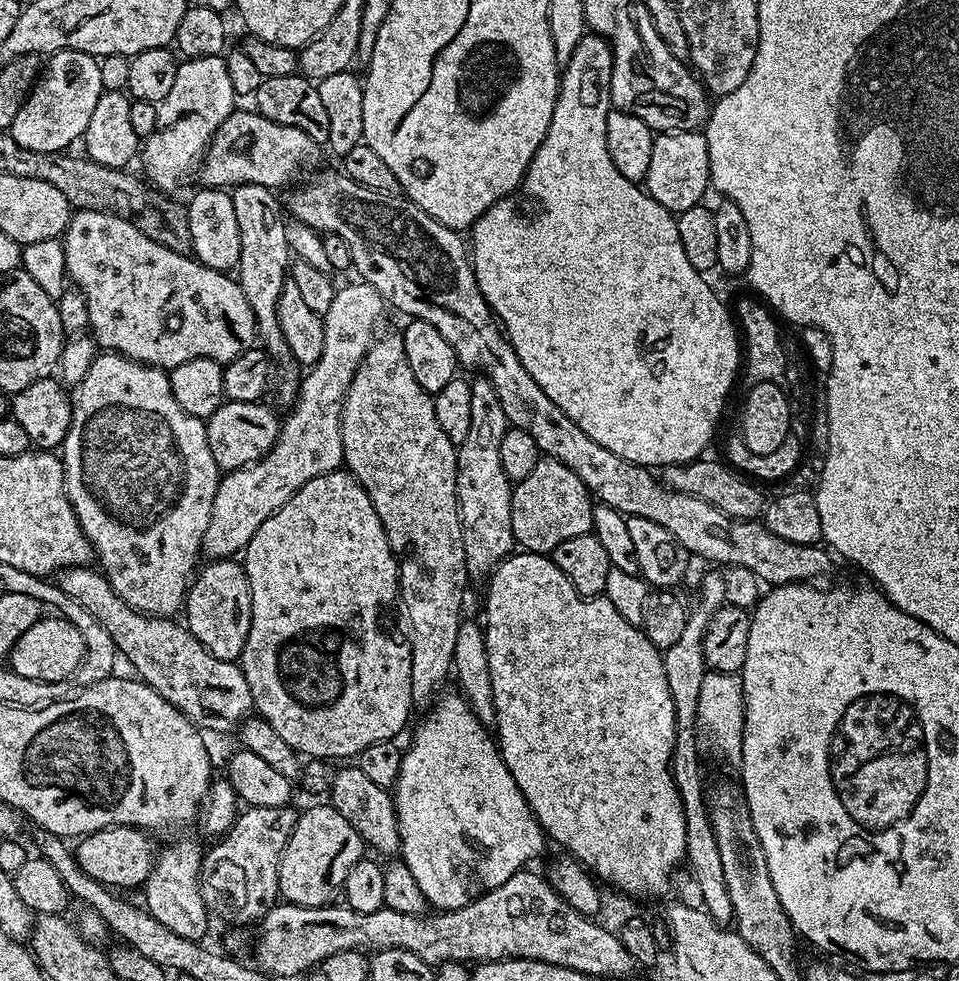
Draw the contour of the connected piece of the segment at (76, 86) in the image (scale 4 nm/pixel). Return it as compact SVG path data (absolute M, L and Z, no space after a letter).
M53 52L47 57L42 75L22 110L18 110L10 129L18 146L39 152L63 152L83 137L90 114L104 91L96 61L97 57L87 56L84 52Z

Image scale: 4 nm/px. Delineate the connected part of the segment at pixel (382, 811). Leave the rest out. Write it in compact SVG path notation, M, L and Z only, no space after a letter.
M357 766L351 768L336 768L336 780L331 786L330 803L332 807L358 830L358 834L369 849L372 848L384 858L392 858L400 850L400 831L398 830L398 818L396 817L396 801L393 793L367 778Z

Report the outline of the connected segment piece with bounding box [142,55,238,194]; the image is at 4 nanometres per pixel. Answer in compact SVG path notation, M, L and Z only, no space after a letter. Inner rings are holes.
M223 55L181 61L178 73L175 74L173 89L157 105L158 122L142 144L145 172L143 175L146 177L147 183L165 194L176 194L179 188L186 187L188 179L191 176L193 179L197 175L202 157L208 151L208 146L211 144L213 136L216 135L216 131L220 129L222 122L226 122L229 114L235 111L236 104L234 103L237 103L237 100L238 97L234 94Z

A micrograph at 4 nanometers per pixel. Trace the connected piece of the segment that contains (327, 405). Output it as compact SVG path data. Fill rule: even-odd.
M355 283L345 288L337 287L330 310L322 314L322 358L305 371L308 372L305 376L303 373L298 384L298 395L290 408L292 413L283 417L276 445L253 464L221 475L220 485L214 494L210 522L202 541L205 557L232 558L243 553L258 526L262 526L262 522L278 511L299 488L322 474L337 471L343 465L340 414L344 396L377 335L376 323L383 318L386 309L386 301L380 297L378 290L374 290L374 286Z

